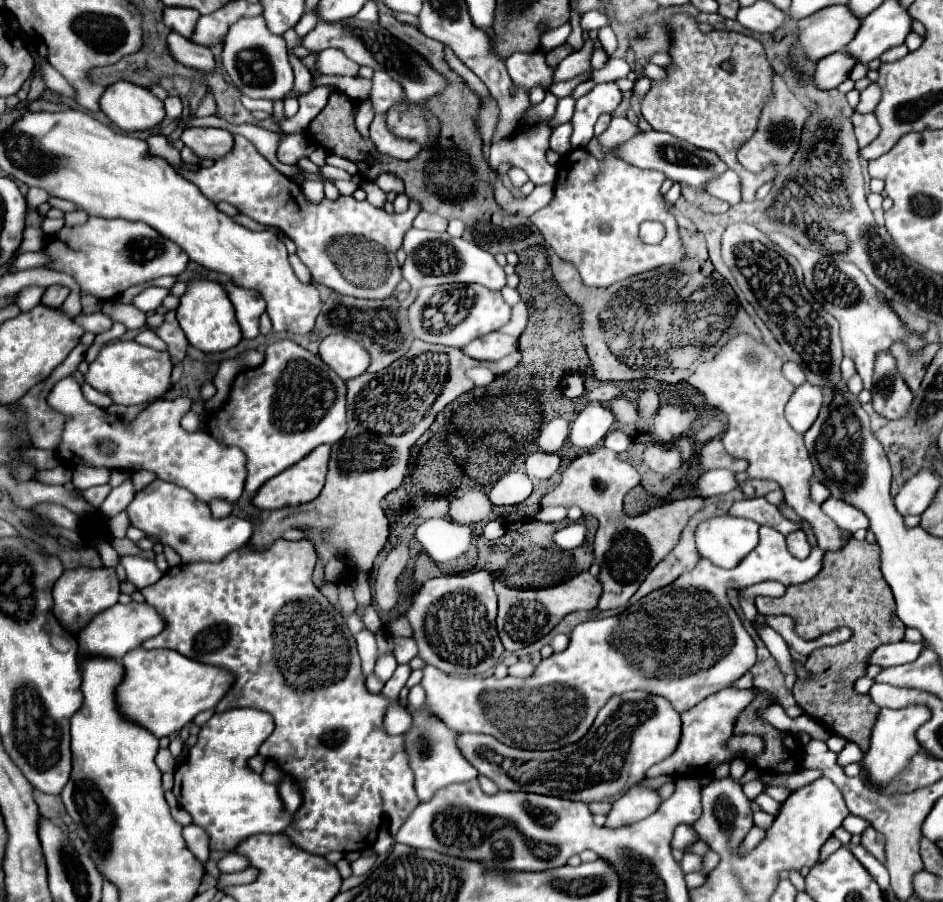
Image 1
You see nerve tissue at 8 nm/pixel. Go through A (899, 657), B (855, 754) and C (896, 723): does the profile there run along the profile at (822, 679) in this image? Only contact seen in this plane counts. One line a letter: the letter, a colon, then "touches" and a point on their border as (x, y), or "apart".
A: touches (881, 645)
B: touches (857, 746)
C: touches (872, 730)

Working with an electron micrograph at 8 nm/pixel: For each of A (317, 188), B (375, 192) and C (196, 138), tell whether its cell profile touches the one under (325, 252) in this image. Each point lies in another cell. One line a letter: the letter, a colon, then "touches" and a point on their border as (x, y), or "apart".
A: touches (307, 197)
B: touches (373, 204)
C: touches (231, 150)

